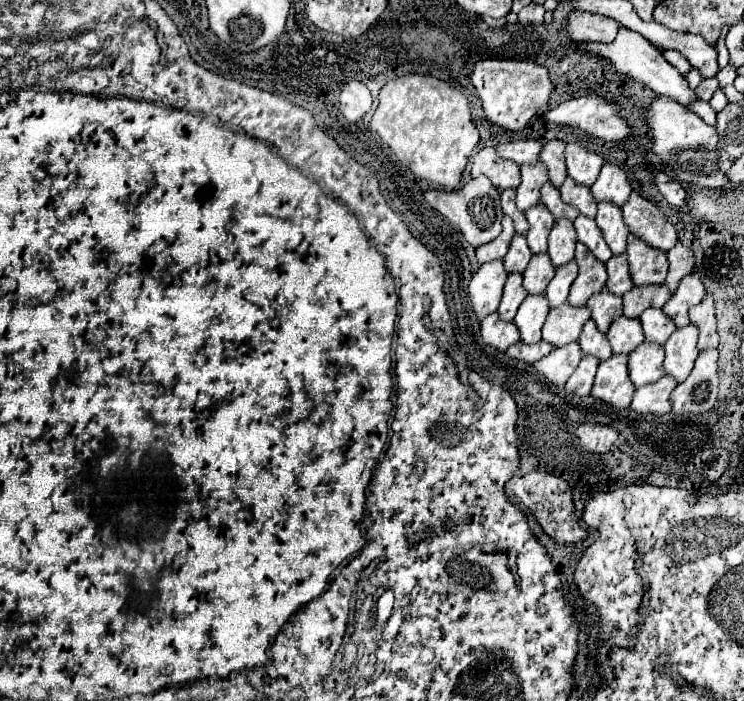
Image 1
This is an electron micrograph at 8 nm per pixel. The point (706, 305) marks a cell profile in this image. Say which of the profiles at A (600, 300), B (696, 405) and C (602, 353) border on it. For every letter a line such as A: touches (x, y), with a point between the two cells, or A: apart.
A: apart
B: touches (706, 348)
C: apart

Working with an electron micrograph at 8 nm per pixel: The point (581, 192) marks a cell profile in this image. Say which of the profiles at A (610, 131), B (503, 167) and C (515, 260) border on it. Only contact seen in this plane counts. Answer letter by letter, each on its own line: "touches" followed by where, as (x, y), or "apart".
A: apart
B: apart
C: apart

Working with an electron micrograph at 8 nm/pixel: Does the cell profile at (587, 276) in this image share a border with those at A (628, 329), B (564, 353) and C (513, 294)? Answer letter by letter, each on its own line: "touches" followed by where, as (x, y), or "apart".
A: apart
B: apart
C: apart

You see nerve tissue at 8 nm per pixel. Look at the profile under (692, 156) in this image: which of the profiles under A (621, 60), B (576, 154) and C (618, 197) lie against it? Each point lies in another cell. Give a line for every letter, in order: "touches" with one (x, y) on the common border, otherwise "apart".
A: touches (672, 99)
B: apart
C: apart

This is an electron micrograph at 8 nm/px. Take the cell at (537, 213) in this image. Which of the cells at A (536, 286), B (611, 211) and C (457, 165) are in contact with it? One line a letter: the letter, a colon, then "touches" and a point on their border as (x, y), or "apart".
A: touches (540, 254)
B: apart
C: apart

